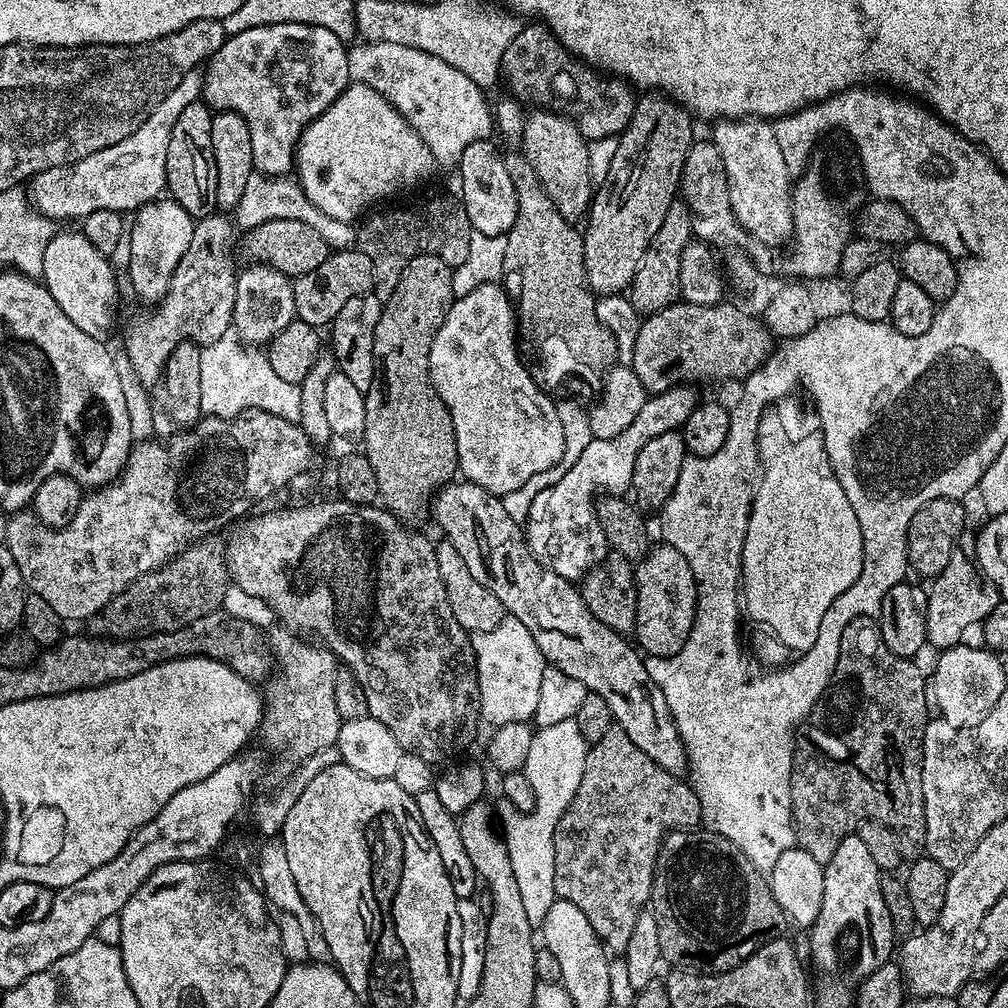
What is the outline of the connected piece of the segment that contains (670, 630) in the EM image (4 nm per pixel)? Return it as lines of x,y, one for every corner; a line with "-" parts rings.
663,542
657,544
657,548
649,547
648,555
634,568
638,602
634,640
648,656
673,656
686,646
686,638
694,626
696,575
678,550

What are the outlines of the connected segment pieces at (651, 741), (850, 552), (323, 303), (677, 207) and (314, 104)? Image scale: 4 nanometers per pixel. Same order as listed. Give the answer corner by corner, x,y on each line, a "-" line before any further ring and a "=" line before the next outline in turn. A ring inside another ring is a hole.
449,482
435,493
434,499
430,504
431,519
436,519
436,524
441,528
443,539
449,540
454,546
454,550
458,550
458,555
462,558
462,562
466,562
466,566
470,569
470,574
474,574
474,578
482,586
486,586
486,590
490,590
490,594
494,594
494,598
498,598
498,602
502,602
505,613
513,616
518,622
522,622
522,626
526,626
526,630
530,630
530,634
534,634
534,642
538,642
538,650
542,650
545,661
551,667
562,670
562,674
570,674
570,678
578,678
578,682
582,682
582,686
586,686
588,691
598,694
598,698
604,699
606,706
610,706
610,714
612,715
615,727
620,728
626,734
630,734
630,742
634,742
634,746
638,746
638,750
642,750
642,754
650,754
652,760
658,762
658,766
662,766
670,774
683,777
688,772
688,755
684,749
682,738
676,729
675,719
670,714
670,706
666,706
666,698
662,698
662,690
658,690
658,686
654,682
654,678
650,678
650,674
644,665
645,657
631,643
627,644
625,637
619,632
610,630
610,626
606,626
602,622
598,622
598,618
594,618
594,614
590,614
590,610
586,606
586,602
580,597
580,589
573,581
562,578
558,574
554,574
554,570
550,570
546,566
542,566
532,556
532,551
528,549
528,541
525,533
516,525
516,520
510,513
504,509
505,501
499,496
493,496
491,492
487,492
482,486
470,484
467,482
=
785,398
785,399
783,399
783,400
779,400
779,401
777,401
777,402
776,402
776,403
775,403
775,404
769,404
769,406
768,406
768,408
767,408
767,409
765,409
765,411
764,411
764,413
763,413
763,414
762,414
762,418
761,418
761,419
760,419
760,425
759,425
759,426
758,426
758,454
759,454
759,455
760,455
760,467
761,467
761,469
762,469
762,471
761,471
761,472
760,472
760,473
759,473
759,476
758,476
758,483
757,483
757,484
756,484
756,485
755,485
755,488
754,488
754,495
753,495
753,497
752,497
752,506
751,506
751,509
750,509
750,511
749,511
749,513
748,513
748,530
747,530
747,534
746,534
746,538
745,538
745,539
744,539
744,546
743,546
743,548
742,548
742,559
743,559
743,569
742,569
742,574
747,574
747,575
748,575
748,602
747,602
747,604
748,604
748,608
752,608
752,616
756,616
756,620
768,620
768,624
772,624
772,628
776,628
776,632
780,632
780,636
784,636
784,640
788,640
788,644
791,644
791,645
792,645
792,648
808,648
808,644
812,644
812,640
815,640
815,639
816,639
816,624
820,624
820,616
824,616
824,608
828,608
828,600
832,600
832,596
836,596
836,592
840,592
840,588
848,588
848,584
852,584
852,582
853,582
853,579
854,579
854,578
858,578
858,574
859,574
859,573
860,573
860,571
861,571
861,570
862,570
862,566
863,566
863,565
864,565
864,543
863,543
863,542
862,542
862,530
861,530
861,529
860,529
860,527
859,527
859,526
858,526
858,518
857,518
857,517
856,517
856,515
855,515
855,514
854,514
854,506
850,506
850,498
846,498
846,490
842,490
842,486
841,486
841,485
840,485
840,483
839,483
839,482
838,482
838,478
837,478
837,477
836,477
836,476
835,476
835,475
833,475
833,473
832,473
832,471
831,471
831,467
830,467
830,465
829,465
829,462
828,462
828,460
827,460
827,454
826,454
826,452
825,452
825,446
824,446
824,439
823,439
823,437
822,437
822,436
821,436
821,435
820,435
820,434
819,434
819,433
816,433
816,431
819,431
819,430
820,430
820,420
819,420
819,418
817,418
817,416
816,416
816,414
815,414
815,411
813,411
813,409
812,409
812,408
811,408
811,407
809,407
809,405
808,405
808,404
807,404
807,403
805,403
805,404
806,404
806,405
804,405
804,404
803,404
803,402
802,402
802,401
800,401
800,400
796,400
796,399
797,399
797,398
-
787,430
814,430
814,432
815,432
815,433
816,433
816,434
810,434
810,435
808,435
808,436
806,436
806,437
804,437
804,438
803,438
803,440
802,440
802,446
796,446
796,444
795,444
795,442
794,442
794,441
793,441
793,440
792,440
792,438
791,438
791,436
790,436
790,434
789,434
789,432
788,432
788,431
787,431
=
336,250
318,266
318,270
310,270
310,274
302,274
292,280
294,290
294,306
296,319
306,322
311,328
320,330
331,325
338,310
350,302
350,298
366,296
372,292
374,274
372,263
365,252
359,250
=
673,202
662,226
658,226
658,234
648,244
646,254
642,254
642,262
634,274
630,285
632,305
641,314
651,314
662,310
680,296
680,263
682,250
693,239
692,221
685,205
=
298,22
254,26
254,30
229,35
207,61
203,71
202,100
216,112
238,114
246,126
250,126
255,171
269,177
287,177
293,171
297,144
304,128
348,89
347,54
345,41
330,34
330,30
322,30
322,26
306,26

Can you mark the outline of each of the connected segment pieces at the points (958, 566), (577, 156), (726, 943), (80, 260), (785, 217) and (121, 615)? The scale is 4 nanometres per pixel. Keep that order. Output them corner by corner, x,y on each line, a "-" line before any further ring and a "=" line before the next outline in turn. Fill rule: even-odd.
963,551
953,552
950,562
946,562
946,570
931,581
932,588
927,589
928,609
926,610
927,643
936,650
952,648
961,643
964,636
972,627
979,625
991,614
994,606
999,604
1002,597
995,588
989,586
979,567
971,559
962,554
=
529,111
525,115
519,147
530,166
536,168
550,202
558,206
558,214
576,222
579,221
579,216
581,219
587,213
594,195
594,185
590,178
588,141
567,116
553,111
=
684,830
669,835
660,845
650,911
656,917
661,957
667,963
669,960
672,966
699,970
704,974
730,970
766,942
779,940
785,935
786,917
774,898
765,873
758,871
746,854
735,848
726,837
707,830
=
57,231
46,248
42,262
42,283
50,290
54,302
62,306
66,318
78,326
78,330
90,334
90,338
107,341
108,331
116,320
117,273
112,273
112,264
107,255
99,252
86,238
83,231
=
762,118
743,120
719,120
713,125
710,139
722,157
723,169
726,170
727,194
730,196
731,209
738,222
753,239
763,241
771,248
792,237
793,216
791,201
792,172
786,166
786,160
779,149
775,127
=
203,540
191,550
181,552
167,566
138,578
107,604
103,615
108,616
112,623
107,632
109,637
134,640
151,636
154,632
173,632
198,622
198,618
217,611
223,605
224,595
230,591
226,548
221,541
219,544
216,540

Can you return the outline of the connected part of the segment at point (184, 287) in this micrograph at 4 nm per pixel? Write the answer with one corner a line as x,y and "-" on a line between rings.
213,214
196,221
194,238
190,238
190,246
186,246
186,254
182,254
182,262
178,262
174,270
168,292
160,299
159,304
149,311
152,312
149,316
133,322
132,329
129,330
128,337
124,340
123,355
128,356
134,374
145,386
161,383
167,360
179,343
192,341
199,346
207,346
218,338
229,335
232,328
238,275
238,267
236,268
235,262
232,261
232,248
234,252
237,244
237,225
227,215

